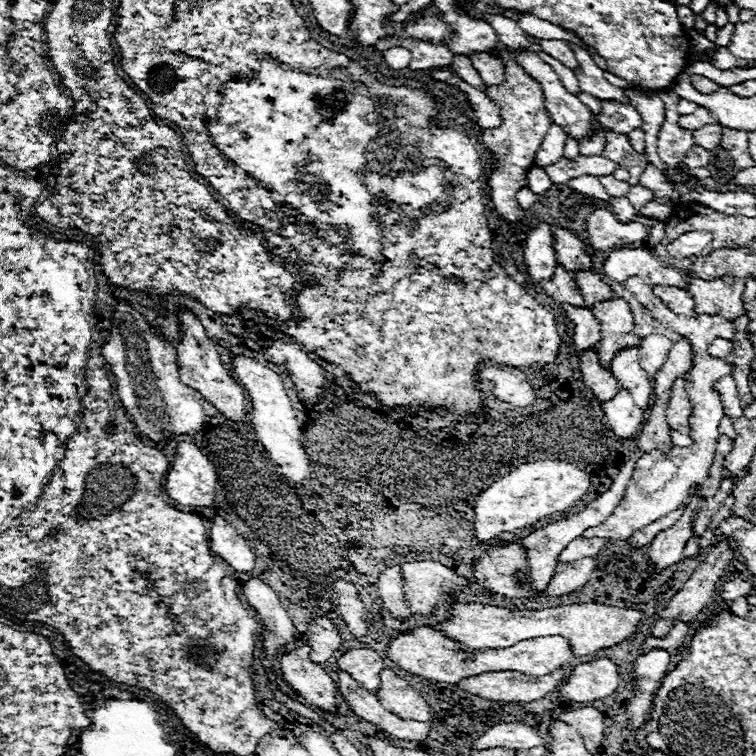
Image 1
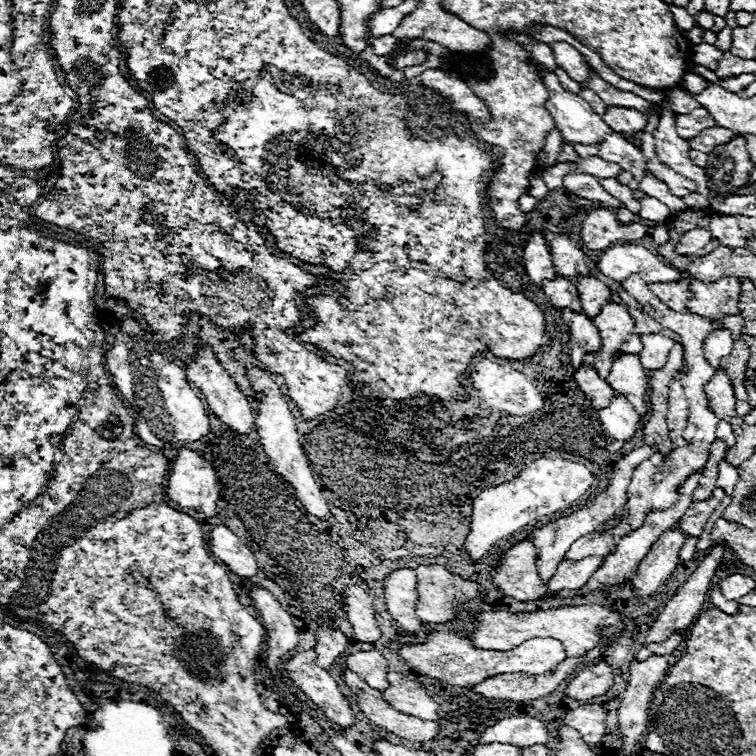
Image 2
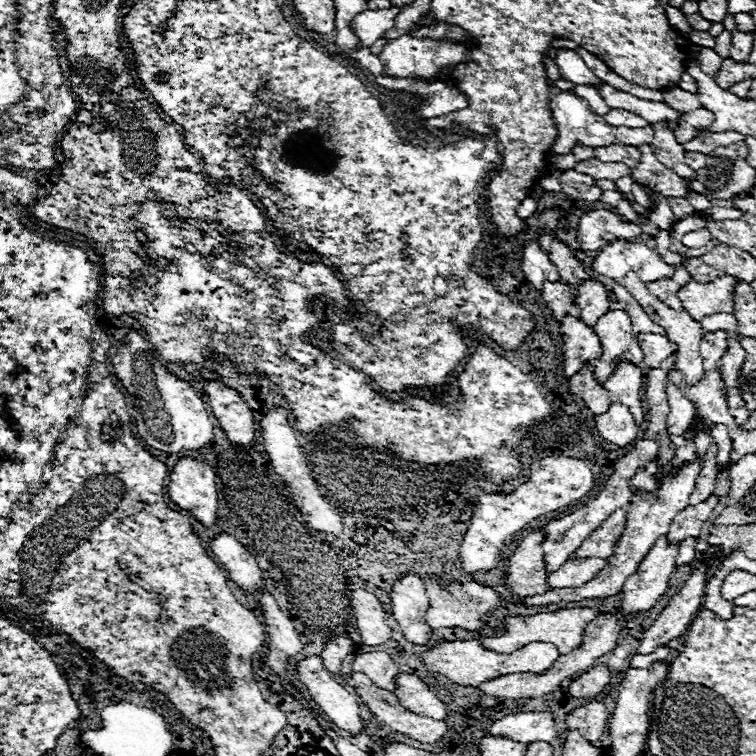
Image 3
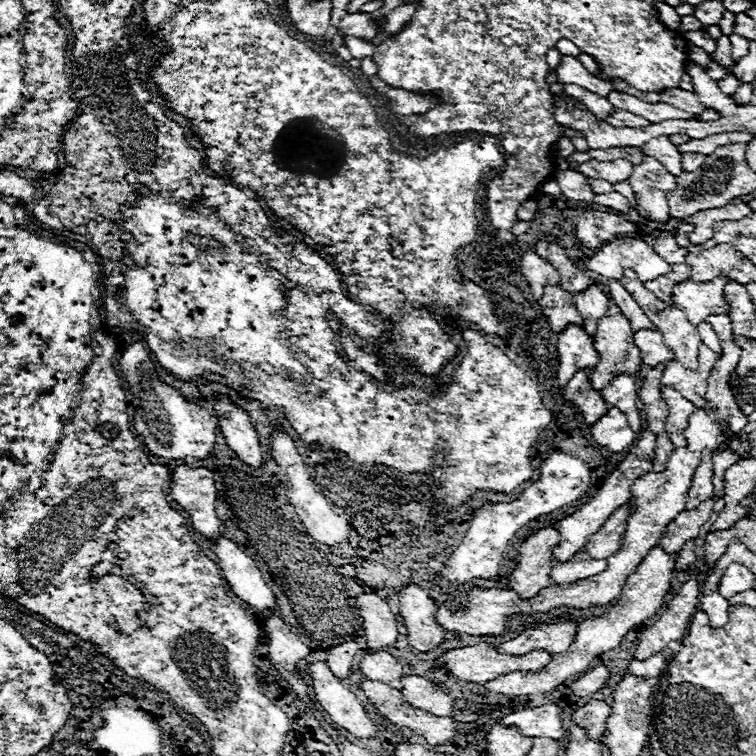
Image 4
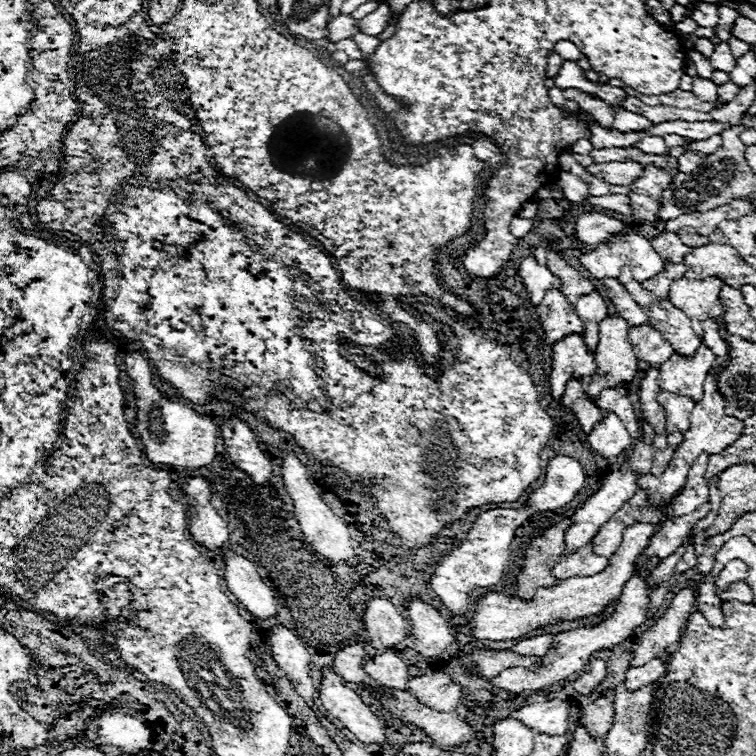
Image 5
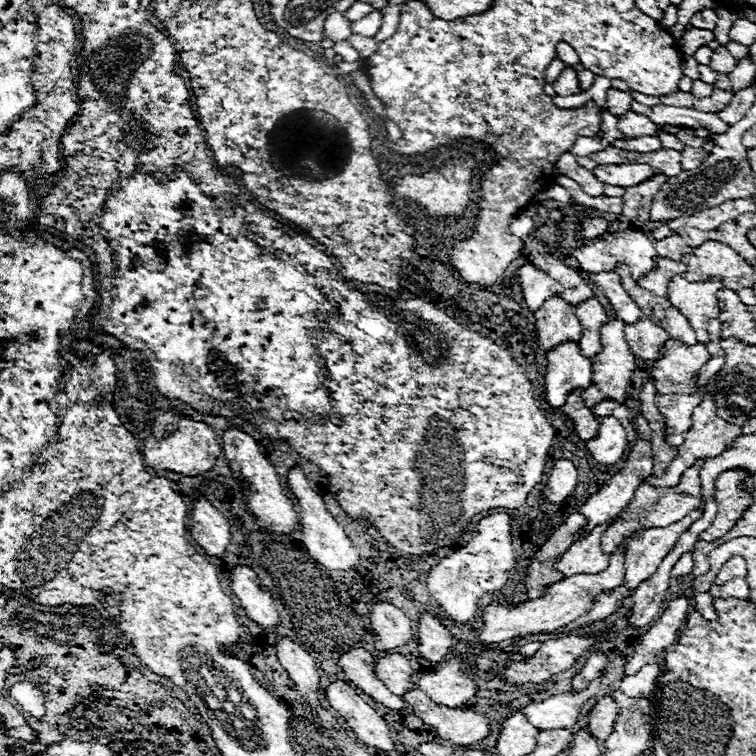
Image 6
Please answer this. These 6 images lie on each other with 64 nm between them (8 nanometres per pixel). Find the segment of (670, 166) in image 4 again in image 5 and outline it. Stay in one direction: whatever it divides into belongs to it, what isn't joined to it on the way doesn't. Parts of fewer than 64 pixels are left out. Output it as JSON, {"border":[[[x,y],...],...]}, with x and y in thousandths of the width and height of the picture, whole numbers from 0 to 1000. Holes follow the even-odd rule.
{"border":[[[857,180],[847,190],[839,190],[839,196],[849,198],[854,204],[873,204],[873,206],[884,204],[884,193],[878,190],[878,183],[873,183],[873,180]]]}

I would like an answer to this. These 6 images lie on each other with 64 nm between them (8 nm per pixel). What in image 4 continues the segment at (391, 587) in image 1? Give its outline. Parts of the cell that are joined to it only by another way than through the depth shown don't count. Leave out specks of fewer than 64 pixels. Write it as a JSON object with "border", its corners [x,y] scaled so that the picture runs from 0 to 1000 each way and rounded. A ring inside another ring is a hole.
{"border":[[[540,772],[526,786],[526,812],[534,823],[542,854],[556,862],[574,860],[587,847],[587,831],[574,820],[574,796],[553,772]]]}

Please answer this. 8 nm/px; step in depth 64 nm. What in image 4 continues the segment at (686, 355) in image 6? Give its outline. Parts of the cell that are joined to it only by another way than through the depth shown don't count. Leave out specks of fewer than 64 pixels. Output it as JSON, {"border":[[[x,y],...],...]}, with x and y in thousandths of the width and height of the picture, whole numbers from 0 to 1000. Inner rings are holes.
{"border":[[[930,454],[925,459],[925,484],[921,492],[907,489],[899,479],[889,476],[884,479],[878,497],[876,497],[876,508],[878,511],[889,511],[894,513],[905,526],[915,529],[921,534],[921,540],[931,540],[934,537],[934,511],[937,511],[937,497],[942,484],[952,474],[950,466],[939,463]]]}

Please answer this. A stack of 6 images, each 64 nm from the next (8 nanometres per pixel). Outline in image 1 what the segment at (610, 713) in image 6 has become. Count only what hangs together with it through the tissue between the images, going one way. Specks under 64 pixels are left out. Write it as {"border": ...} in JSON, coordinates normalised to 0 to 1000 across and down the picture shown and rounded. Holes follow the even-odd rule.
{"border":[[[767,937],[751,939],[741,944],[741,952],[754,958],[772,979],[778,995],[788,995],[799,976],[799,950],[788,937]]]}

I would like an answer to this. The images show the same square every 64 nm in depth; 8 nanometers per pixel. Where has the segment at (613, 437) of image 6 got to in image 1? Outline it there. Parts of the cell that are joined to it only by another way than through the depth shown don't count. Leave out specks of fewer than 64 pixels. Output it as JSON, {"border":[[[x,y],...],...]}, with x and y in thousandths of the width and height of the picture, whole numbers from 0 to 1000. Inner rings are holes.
{"border":[[[820,513],[810,529],[796,534],[796,540],[804,553],[804,563],[815,577],[836,579],[844,571],[852,553],[852,542],[841,537],[828,513]]]}

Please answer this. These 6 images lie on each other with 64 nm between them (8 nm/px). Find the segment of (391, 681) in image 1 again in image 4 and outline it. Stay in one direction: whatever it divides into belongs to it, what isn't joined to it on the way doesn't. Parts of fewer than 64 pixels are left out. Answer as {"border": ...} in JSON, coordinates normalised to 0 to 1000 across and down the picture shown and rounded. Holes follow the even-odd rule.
{"border":[[[532,894],[529,915],[545,937],[556,937],[574,947],[595,947],[598,942],[598,926],[593,918],[558,894]]]}

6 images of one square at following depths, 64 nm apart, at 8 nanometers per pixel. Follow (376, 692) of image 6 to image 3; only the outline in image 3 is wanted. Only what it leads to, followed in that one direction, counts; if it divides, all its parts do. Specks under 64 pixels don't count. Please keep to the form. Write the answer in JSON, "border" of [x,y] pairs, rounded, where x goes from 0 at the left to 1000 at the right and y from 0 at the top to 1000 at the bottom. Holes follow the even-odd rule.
{"border":[[[439,841],[439,844],[434,844],[431,854],[429,854],[426,865],[423,865],[429,884],[434,884],[437,889],[450,889],[452,873],[468,857],[471,857],[471,852],[463,844],[455,844],[455,841]]]}

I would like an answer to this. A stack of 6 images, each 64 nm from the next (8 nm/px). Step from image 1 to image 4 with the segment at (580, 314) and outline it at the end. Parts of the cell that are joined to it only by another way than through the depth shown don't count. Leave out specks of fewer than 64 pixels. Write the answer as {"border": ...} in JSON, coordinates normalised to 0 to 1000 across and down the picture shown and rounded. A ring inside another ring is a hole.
{"border":[[[751,429],[738,442],[738,508],[746,513],[746,508],[765,492],[765,489],[780,489],[791,481],[791,466],[786,460],[786,447],[762,429]]]}

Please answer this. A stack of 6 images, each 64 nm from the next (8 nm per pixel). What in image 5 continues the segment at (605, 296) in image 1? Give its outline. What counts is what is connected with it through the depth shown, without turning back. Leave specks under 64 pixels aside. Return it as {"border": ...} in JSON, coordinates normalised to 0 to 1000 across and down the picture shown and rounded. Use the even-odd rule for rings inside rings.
{"border":[[[786,384],[783,389],[765,392],[762,399],[759,399],[759,407],[762,407],[765,418],[772,423],[772,431],[775,431],[772,447],[775,447],[778,460],[783,460],[783,466],[786,466],[788,452],[780,452],[780,442],[783,442],[783,447],[791,442],[791,426],[804,418],[804,402],[802,402],[802,397],[794,392],[794,386]]]}

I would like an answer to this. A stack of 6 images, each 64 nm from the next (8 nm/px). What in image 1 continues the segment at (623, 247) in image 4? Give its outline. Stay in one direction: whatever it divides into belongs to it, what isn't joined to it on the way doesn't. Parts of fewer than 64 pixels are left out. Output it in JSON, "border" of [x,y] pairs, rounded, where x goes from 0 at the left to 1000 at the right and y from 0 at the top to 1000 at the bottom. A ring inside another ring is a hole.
{"border":[[[820,328],[807,333],[799,347],[799,362],[815,373],[847,365],[857,378],[894,378],[907,384],[907,368],[889,352],[876,349],[852,328]]]}

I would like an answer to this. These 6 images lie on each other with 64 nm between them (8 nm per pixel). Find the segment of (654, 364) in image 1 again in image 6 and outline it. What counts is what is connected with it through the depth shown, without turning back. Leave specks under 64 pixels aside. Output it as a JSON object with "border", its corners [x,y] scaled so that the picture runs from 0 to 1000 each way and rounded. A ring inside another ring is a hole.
{"border":[[[849,421],[841,429],[828,429],[825,437],[839,471],[849,476],[868,476],[873,466],[878,466],[878,452],[886,450],[884,439],[857,421]]]}

